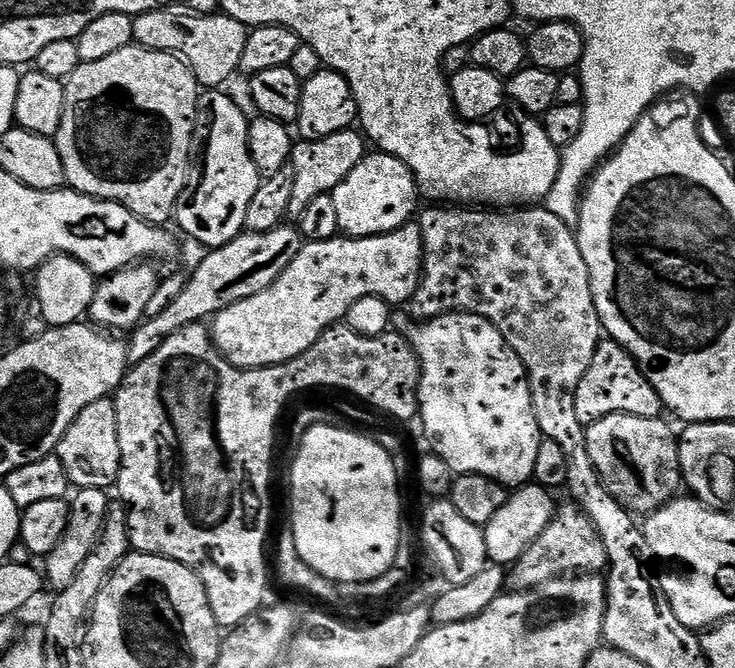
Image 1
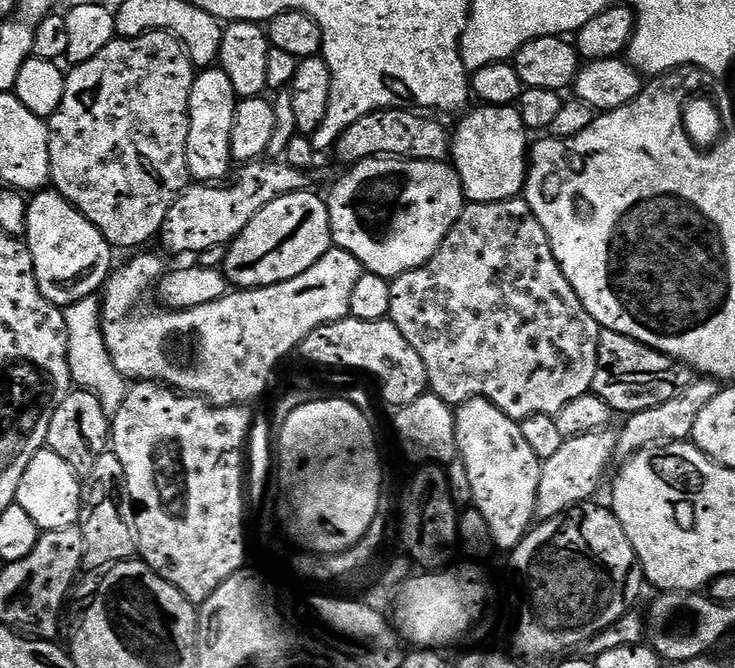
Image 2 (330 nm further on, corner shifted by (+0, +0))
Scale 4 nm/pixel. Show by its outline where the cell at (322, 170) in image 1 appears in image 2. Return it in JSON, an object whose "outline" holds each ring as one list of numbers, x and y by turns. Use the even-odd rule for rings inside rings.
{"outline":[[385,108,383,112,371,112,358,118,354,126,350,126,336,139,334,153,336,152,344,166,373,158,447,161,450,156,450,132,432,116,435,115,402,108]]}

